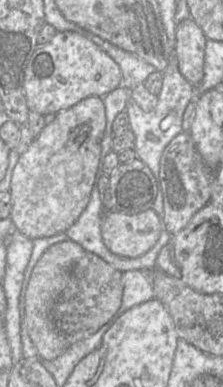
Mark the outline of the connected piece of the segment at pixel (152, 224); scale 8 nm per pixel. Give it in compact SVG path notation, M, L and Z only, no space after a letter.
M153 209L128 215L104 213L101 236L105 246L115 255L136 258L147 253L158 241L163 224Z

